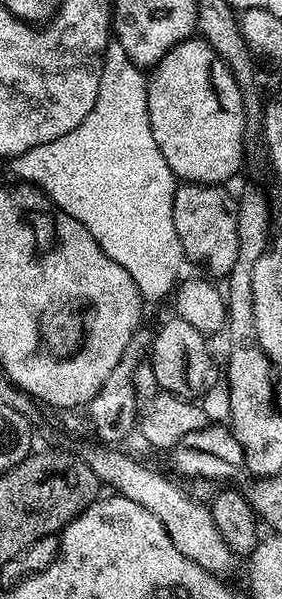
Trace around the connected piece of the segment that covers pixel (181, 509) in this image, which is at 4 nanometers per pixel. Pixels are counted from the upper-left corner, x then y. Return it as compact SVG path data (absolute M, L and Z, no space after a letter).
M129 455L123 459L123 479L113 480L111 487L114 494L123 495L129 501L137 501L137 505L149 509L149 513L153 513L153 517L157 517L165 525L177 549L181 549L181 553L185 553L191 561L220 577L226 576L226 571L234 569L237 556L218 532L210 506L206 502L203 504L190 499L177 484L155 471L148 473Z

